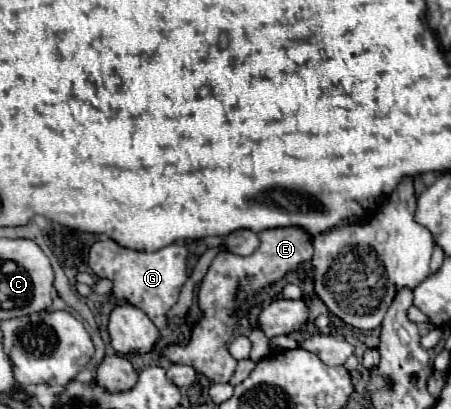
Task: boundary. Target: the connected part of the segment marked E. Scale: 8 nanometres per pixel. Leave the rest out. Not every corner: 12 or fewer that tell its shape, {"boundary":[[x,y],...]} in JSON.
{"boundary":[[301,228],[261,232],[251,256],[219,252],[201,282],[205,312],[175,364],[229,382],[235,310],[311,260]]}

